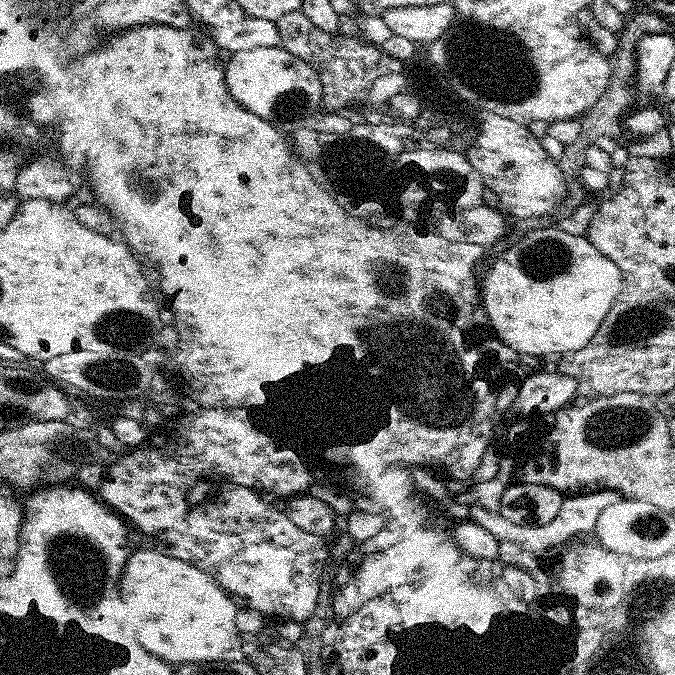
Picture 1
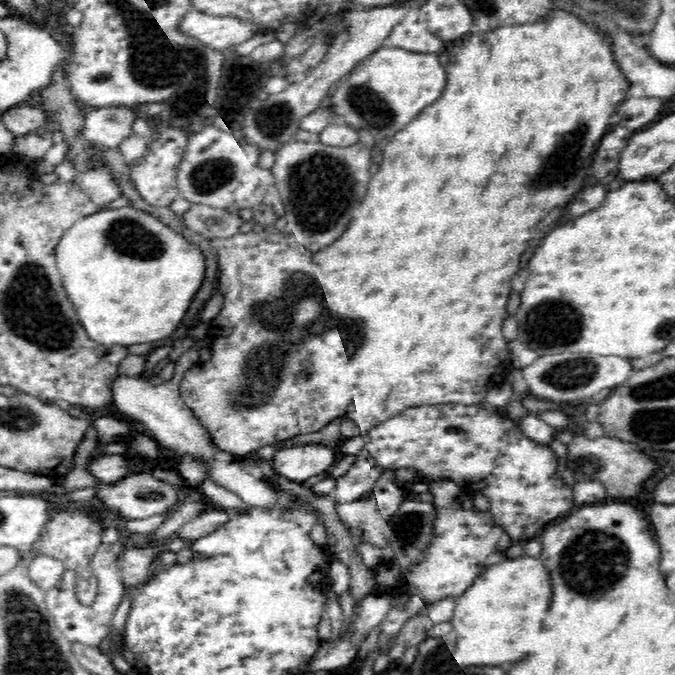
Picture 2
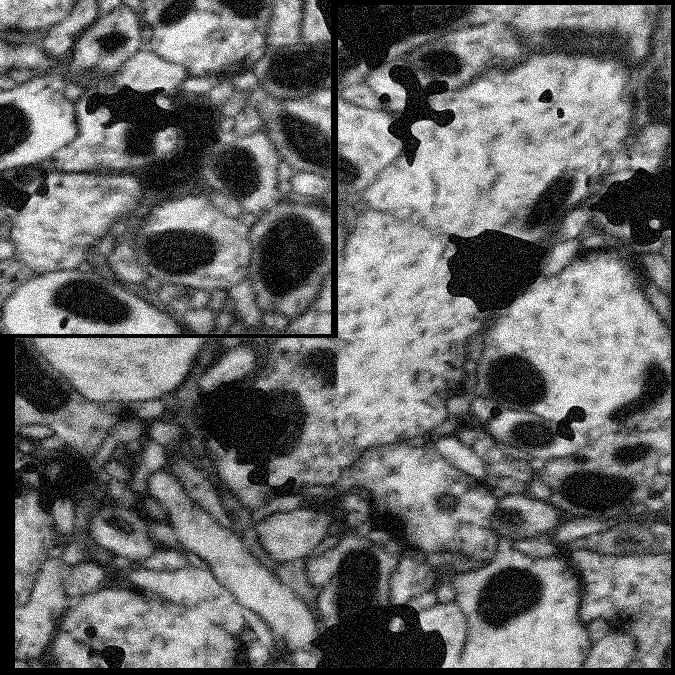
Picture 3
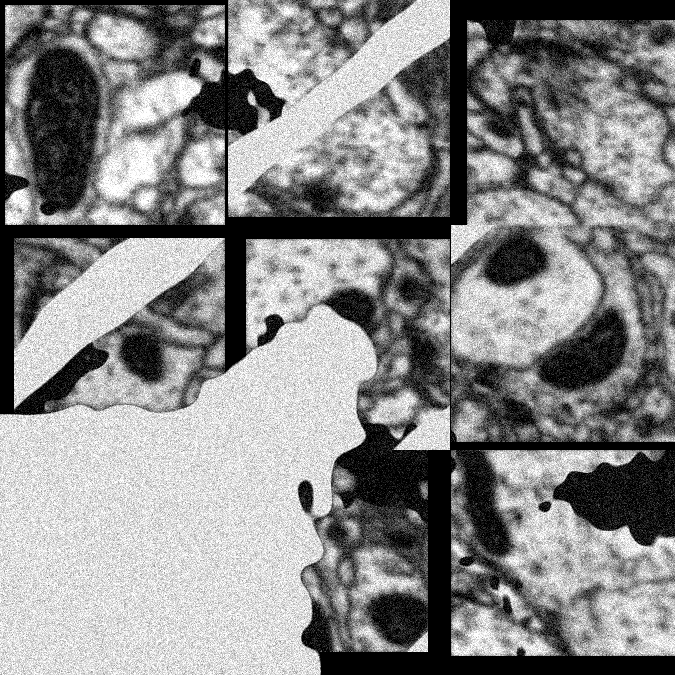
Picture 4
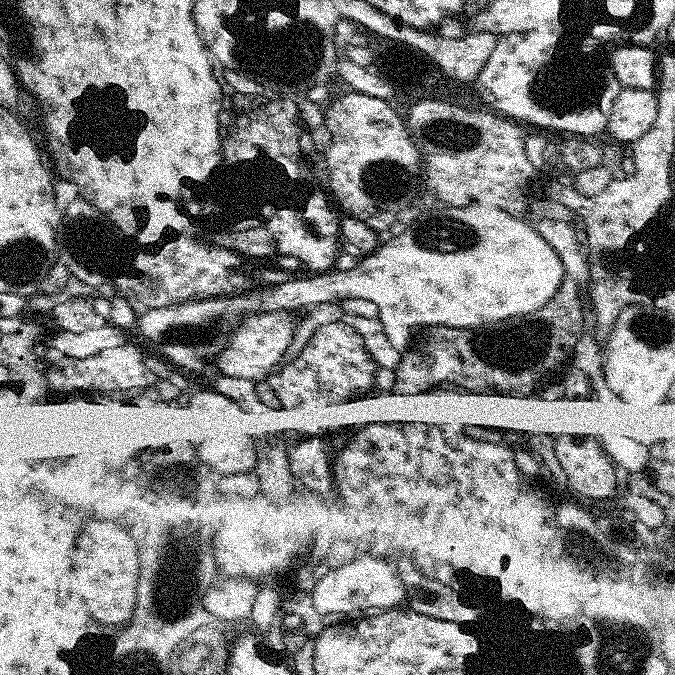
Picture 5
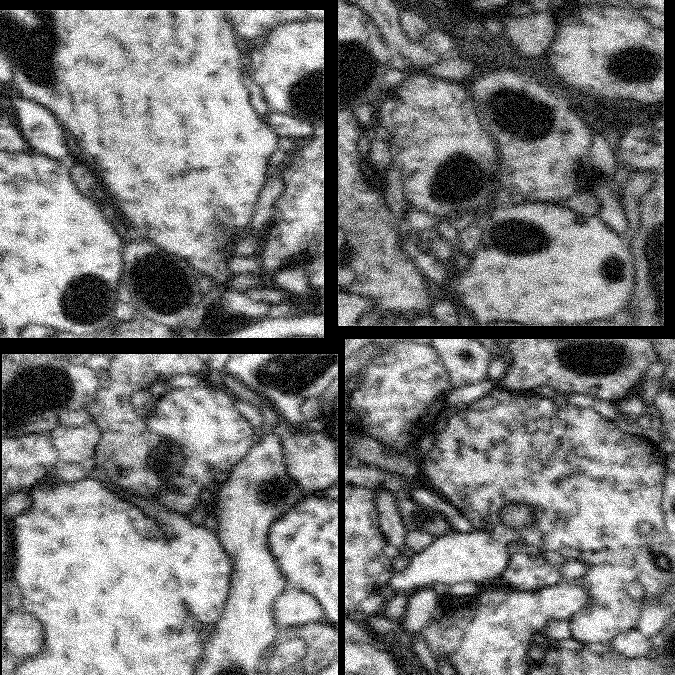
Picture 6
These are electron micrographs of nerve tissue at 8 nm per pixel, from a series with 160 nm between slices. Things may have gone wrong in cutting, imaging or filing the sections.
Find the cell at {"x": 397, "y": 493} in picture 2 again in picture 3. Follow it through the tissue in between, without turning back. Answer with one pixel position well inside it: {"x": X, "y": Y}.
{"x": 321, "y": 569}

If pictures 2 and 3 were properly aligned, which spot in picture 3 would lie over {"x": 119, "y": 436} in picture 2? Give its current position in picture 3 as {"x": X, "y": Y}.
{"x": 69, "y": 461}

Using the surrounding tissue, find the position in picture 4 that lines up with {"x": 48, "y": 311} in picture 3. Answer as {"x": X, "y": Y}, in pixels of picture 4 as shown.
{"x": 554, "y": 276}

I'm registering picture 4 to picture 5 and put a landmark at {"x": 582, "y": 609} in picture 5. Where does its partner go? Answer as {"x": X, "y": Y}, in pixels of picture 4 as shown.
{"x": 667, "y": 184}

